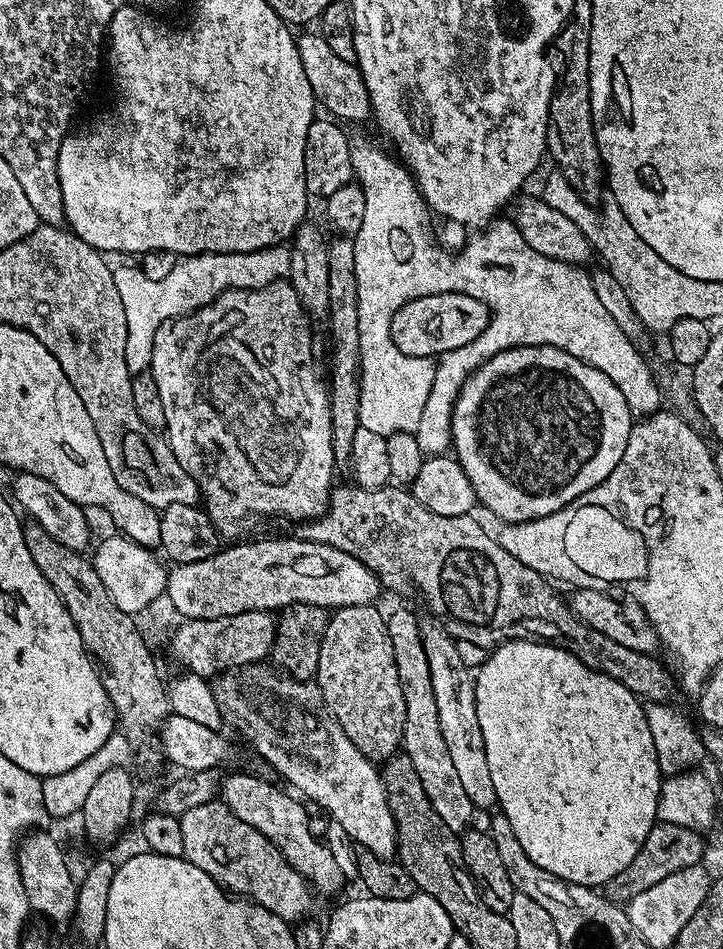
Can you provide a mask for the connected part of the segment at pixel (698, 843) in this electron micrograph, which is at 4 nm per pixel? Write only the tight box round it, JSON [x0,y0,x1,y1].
[606,822,704,905]

